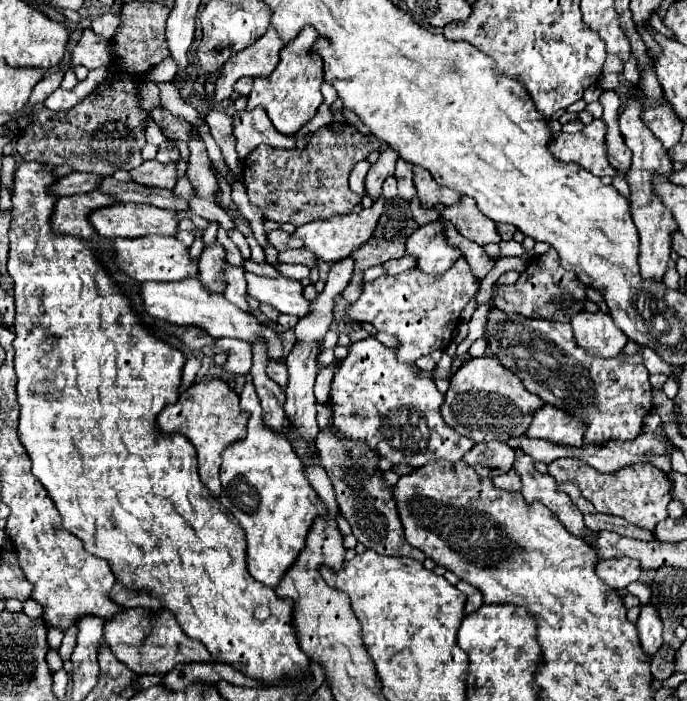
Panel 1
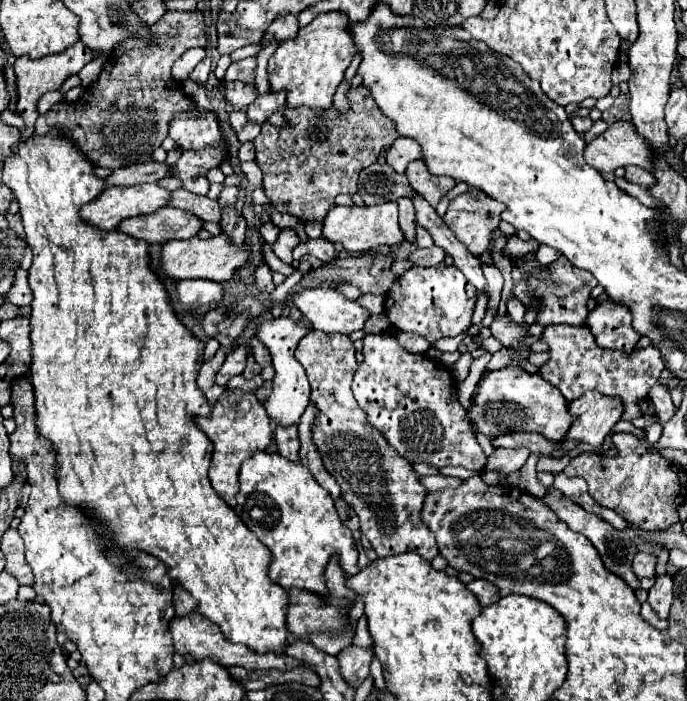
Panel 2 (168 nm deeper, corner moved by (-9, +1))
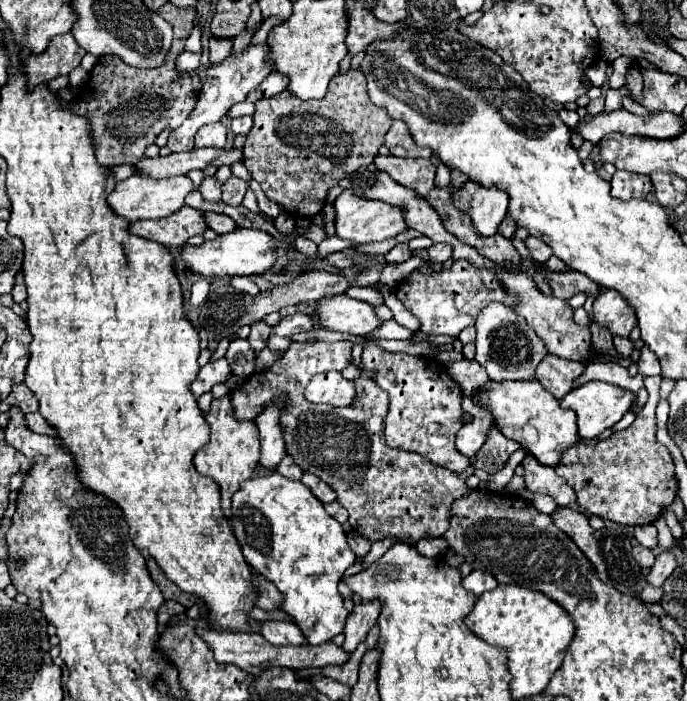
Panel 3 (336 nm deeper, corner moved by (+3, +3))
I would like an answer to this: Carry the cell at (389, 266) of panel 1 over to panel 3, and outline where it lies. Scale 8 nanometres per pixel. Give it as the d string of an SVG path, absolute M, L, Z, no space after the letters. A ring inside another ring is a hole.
M434 243L430 249L428 249L428 255L434 263L444 263L452 257L452 245L448 247L446 243Z

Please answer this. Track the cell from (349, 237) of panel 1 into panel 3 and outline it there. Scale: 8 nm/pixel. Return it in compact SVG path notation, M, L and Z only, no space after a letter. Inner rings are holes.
M342 191L340 197L334 203L336 207L336 235L342 239L350 239L354 243L372 243L372 241L384 241L388 237L398 235L408 225L404 221L404 209L392 207L384 201L368 201L364 197L358 197L352 191Z

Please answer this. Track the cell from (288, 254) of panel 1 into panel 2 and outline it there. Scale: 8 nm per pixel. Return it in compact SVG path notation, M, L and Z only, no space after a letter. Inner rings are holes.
M284 229L284 231L280 231L276 243L272 245L274 255L280 257L284 263L290 263L290 241L294 241L294 231Z

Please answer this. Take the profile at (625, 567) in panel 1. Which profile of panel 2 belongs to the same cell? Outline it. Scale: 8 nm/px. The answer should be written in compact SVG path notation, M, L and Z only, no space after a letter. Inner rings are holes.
M636 553L632 561L632 571L636 573L638 579L642 577L654 577L654 567L656 567L656 557L650 553Z

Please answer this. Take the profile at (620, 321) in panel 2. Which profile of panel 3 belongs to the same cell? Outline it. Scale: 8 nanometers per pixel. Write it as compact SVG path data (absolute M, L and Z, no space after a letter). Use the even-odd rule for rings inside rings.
M606 289L600 297L596 297L594 321L606 325L612 335L620 335L620 337L628 337L638 323L634 309L614 289Z

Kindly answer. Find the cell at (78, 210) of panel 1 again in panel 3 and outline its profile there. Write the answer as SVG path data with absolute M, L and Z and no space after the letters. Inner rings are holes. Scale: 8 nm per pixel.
M134 175L116 185L116 189L108 195L108 203L118 215L134 223L140 219L162 219L176 213L180 207L184 207L184 199L192 191L194 191L194 183L190 181L188 175L162 177L162 179L154 179L150 175Z

